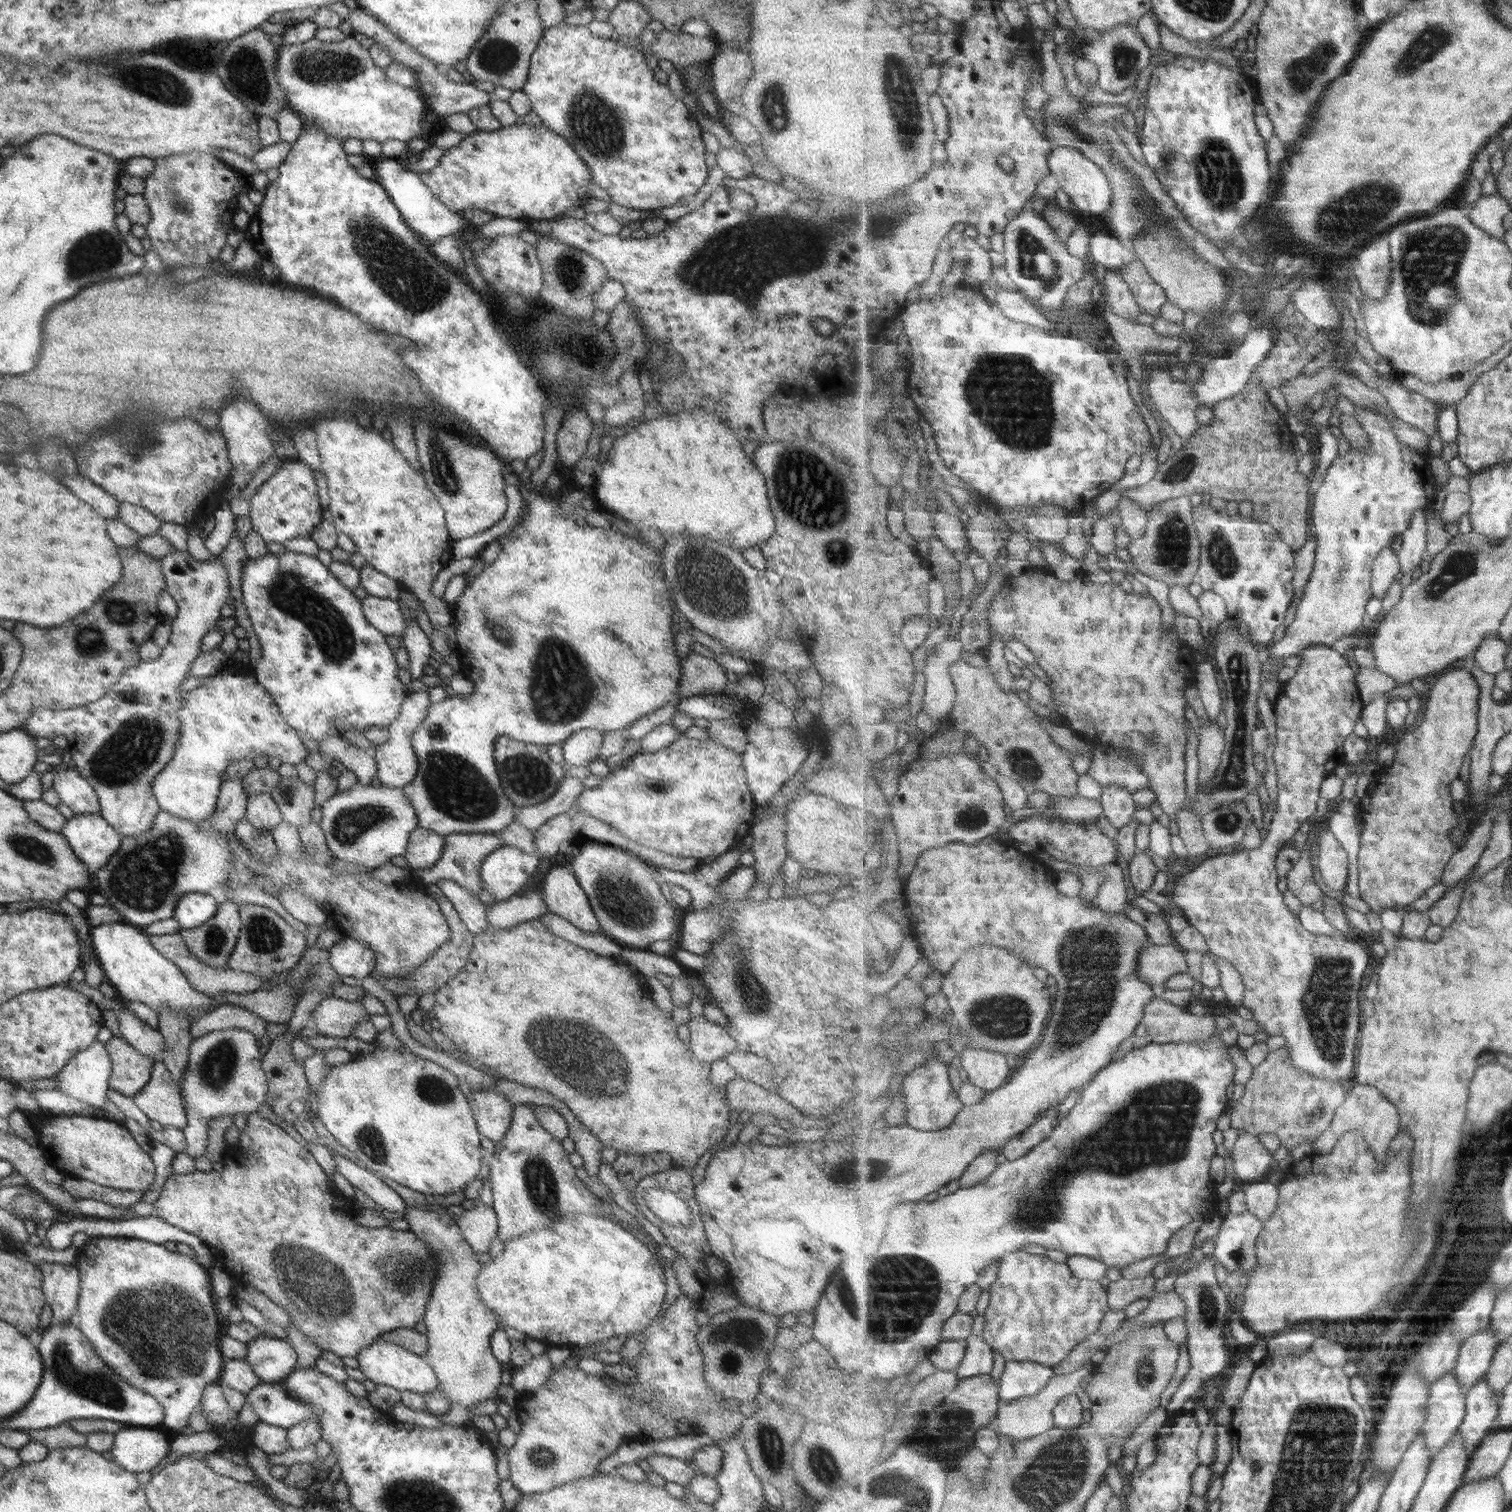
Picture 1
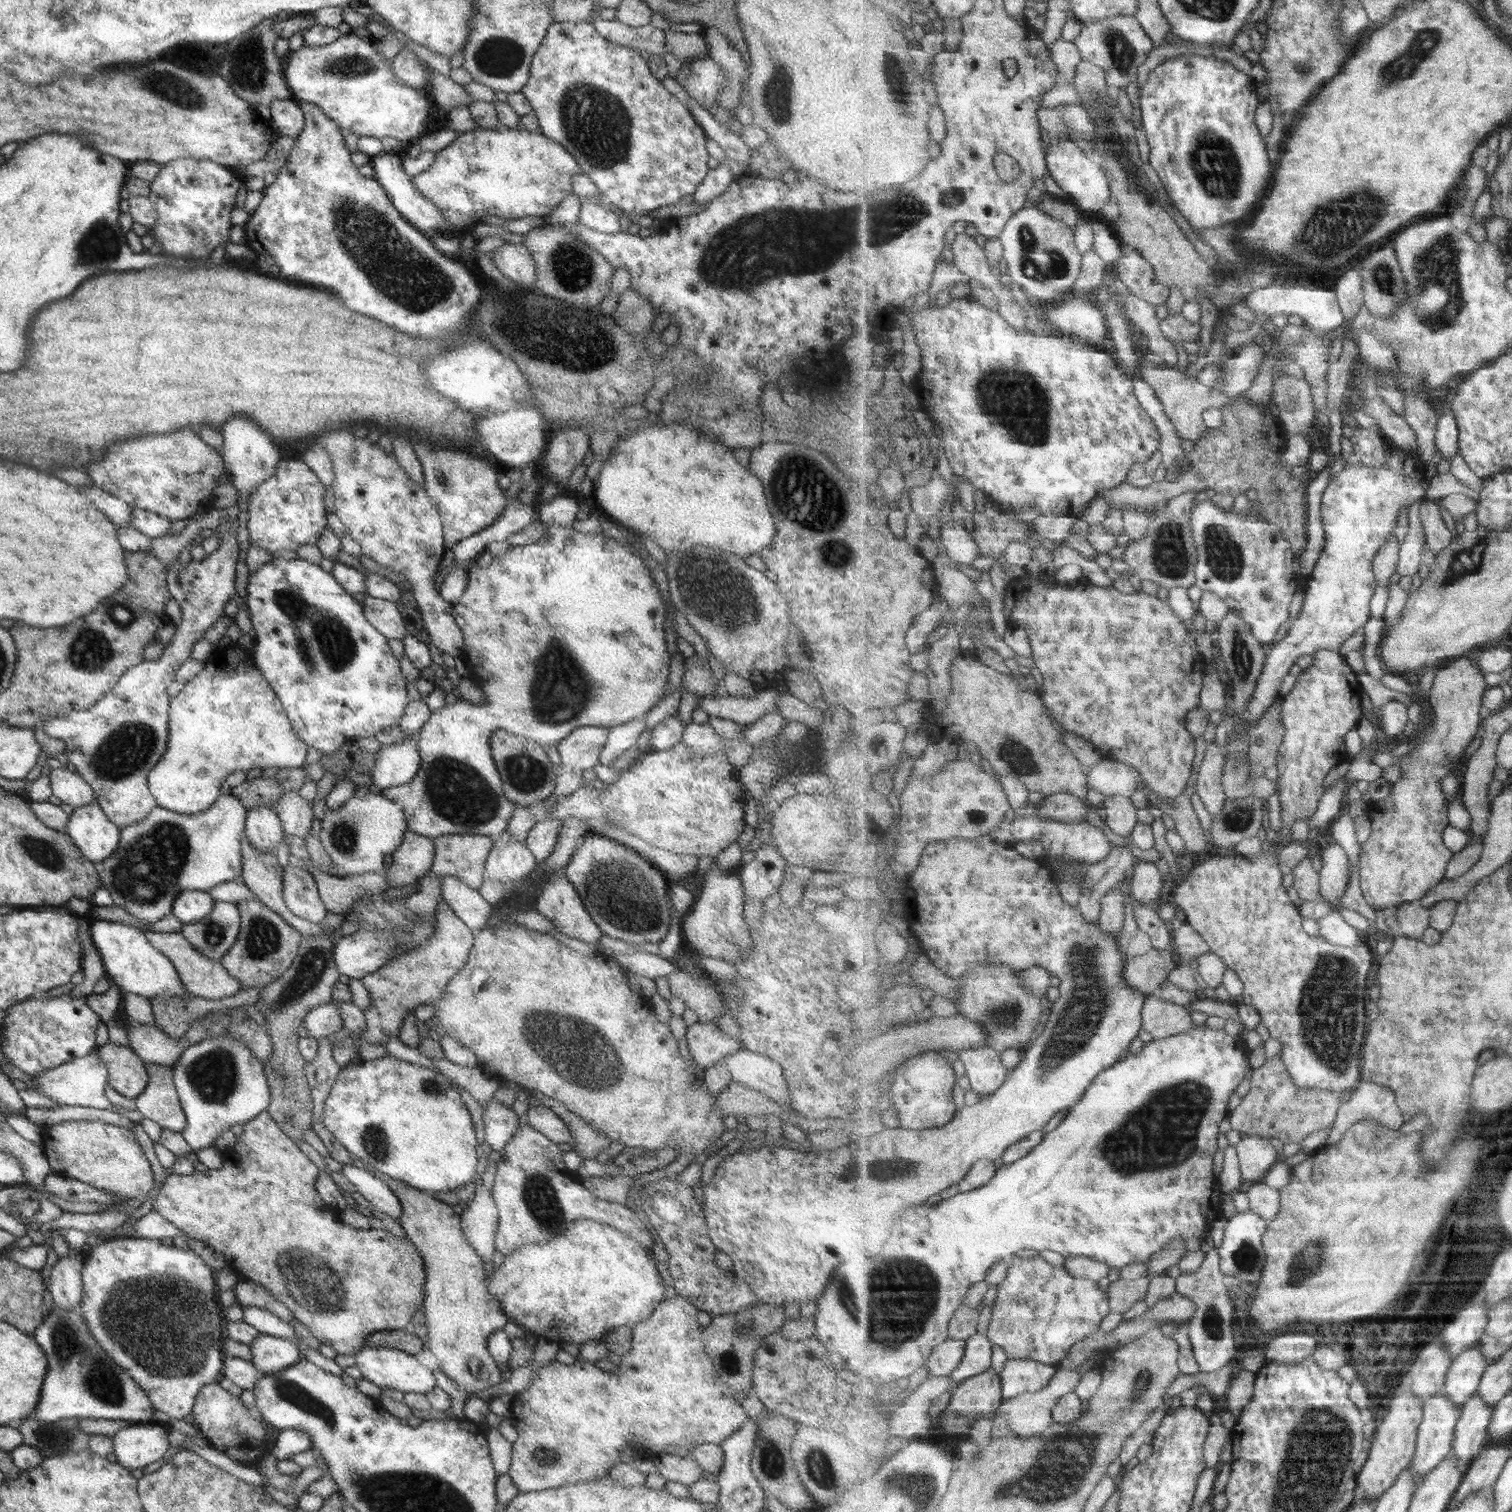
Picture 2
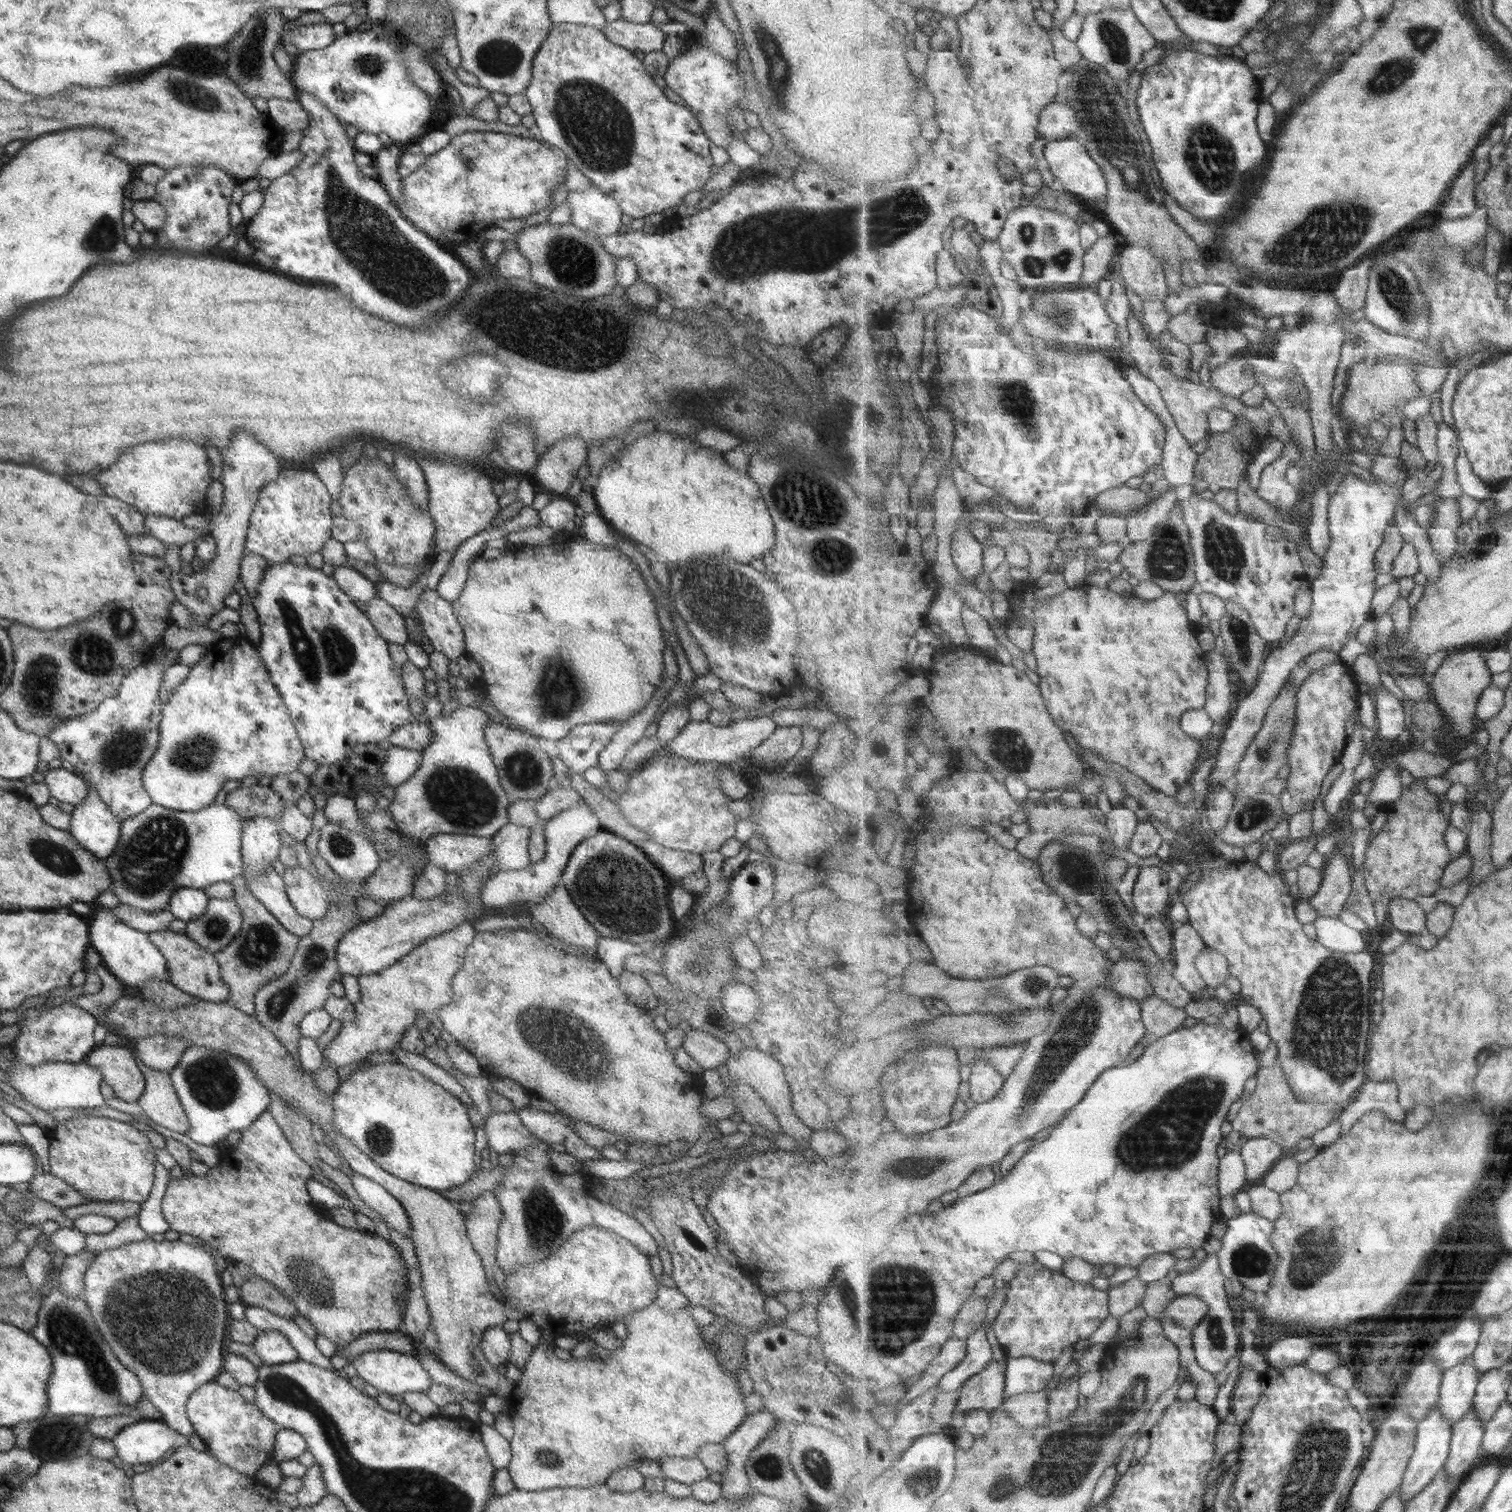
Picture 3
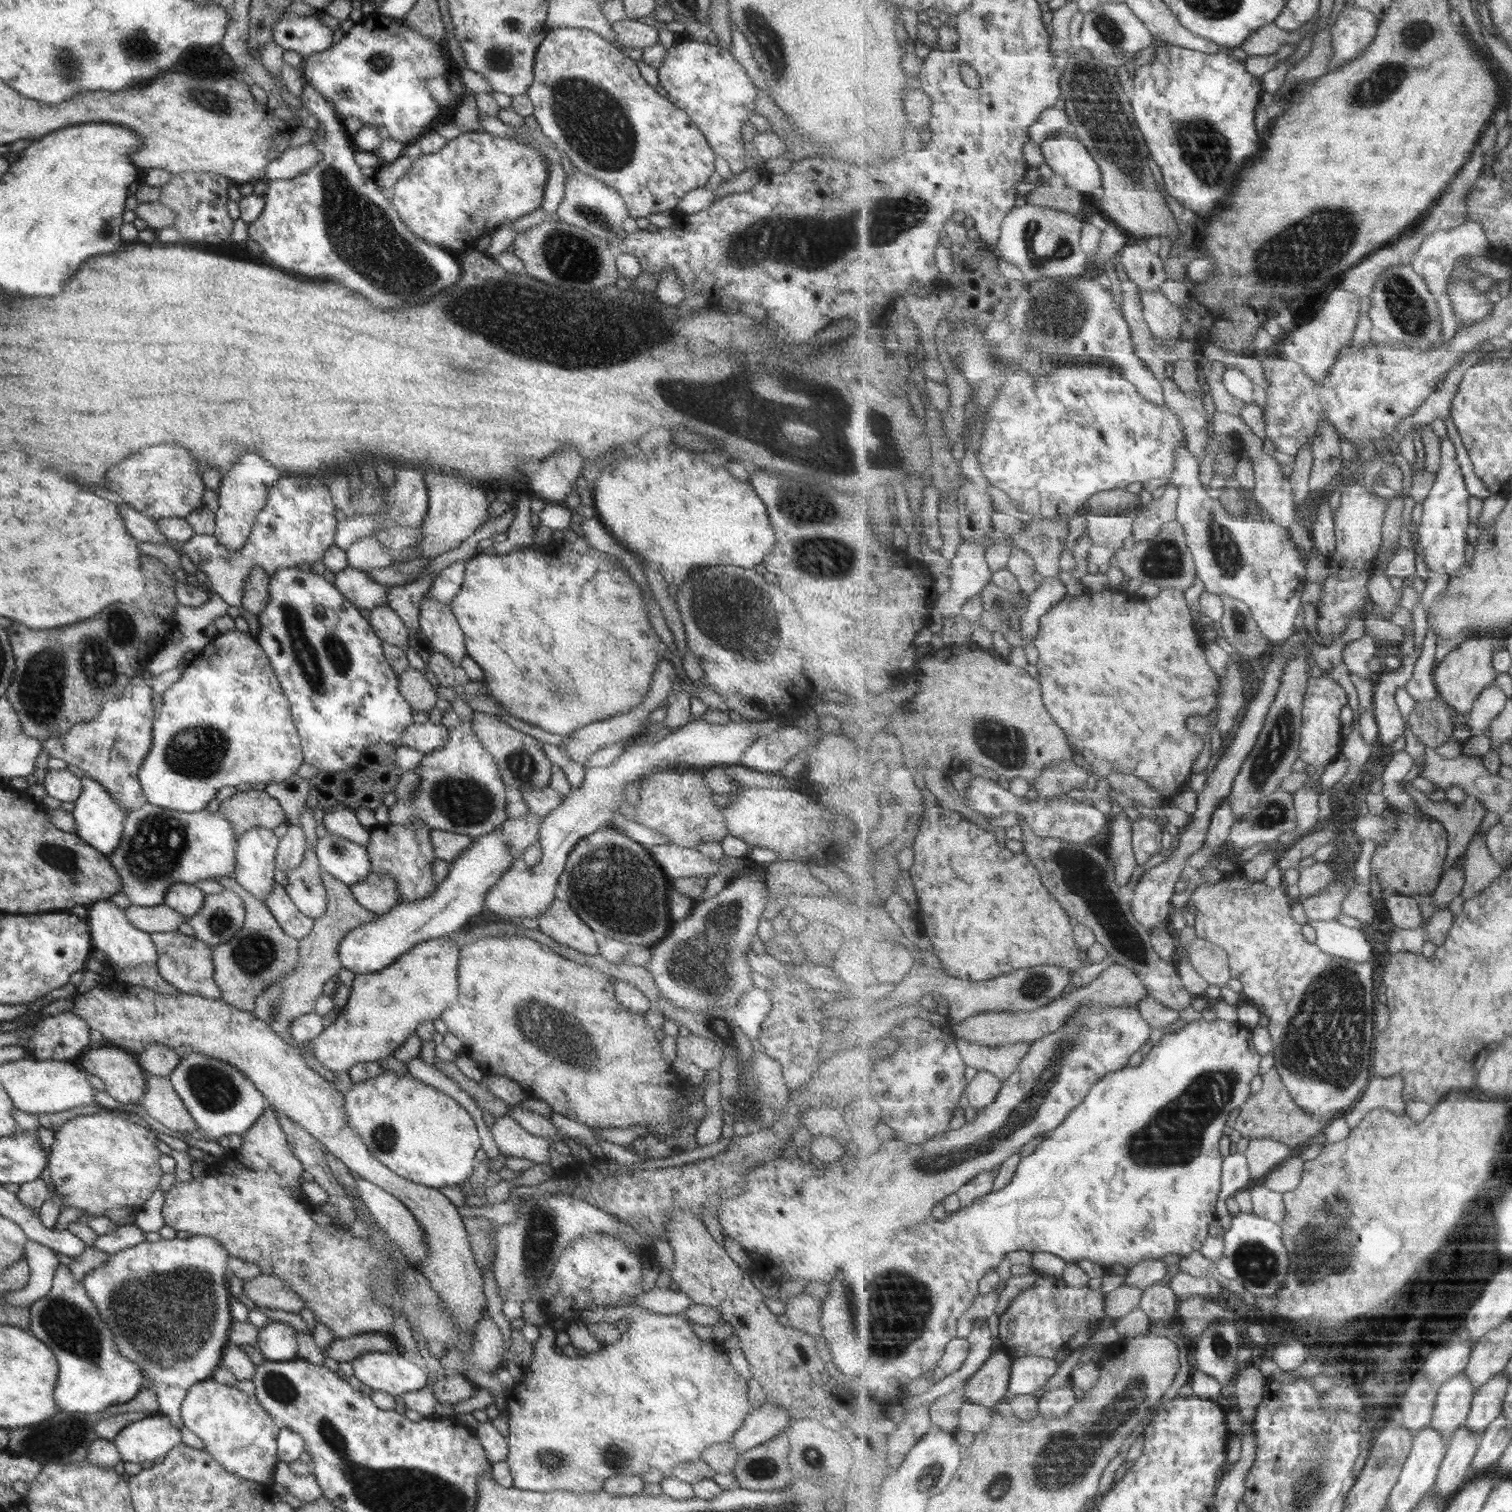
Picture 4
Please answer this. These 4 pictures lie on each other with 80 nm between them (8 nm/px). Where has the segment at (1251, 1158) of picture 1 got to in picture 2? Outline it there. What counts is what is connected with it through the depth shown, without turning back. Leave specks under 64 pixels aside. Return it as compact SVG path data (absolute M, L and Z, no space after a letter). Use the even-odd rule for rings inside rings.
M1243 1135L1236 1144L1242 1177L1256 1183L1279 1160L1281 1155L1268 1138Z

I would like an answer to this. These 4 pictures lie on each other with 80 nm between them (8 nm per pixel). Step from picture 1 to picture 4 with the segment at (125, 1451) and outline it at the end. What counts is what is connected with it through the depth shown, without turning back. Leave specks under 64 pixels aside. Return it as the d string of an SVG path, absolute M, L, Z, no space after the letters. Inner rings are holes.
M151 1414L144 1416L141 1420L130 1422L125 1425L112 1441L117 1447L120 1461L141 1465L142 1462L151 1462L155 1459L165 1457L165 1454L172 1450L173 1446L181 1444L179 1430L163 1414Z

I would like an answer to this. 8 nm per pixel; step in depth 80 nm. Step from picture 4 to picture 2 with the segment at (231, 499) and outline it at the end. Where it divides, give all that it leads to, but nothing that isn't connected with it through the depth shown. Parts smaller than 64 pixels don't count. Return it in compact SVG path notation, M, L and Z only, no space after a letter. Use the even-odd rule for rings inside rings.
M233 418L223 426L222 444L220 457L225 474L231 480L231 486L237 491L237 500L245 497L250 499L251 494L257 490L259 485L274 473L277 461L280 459L275 443L251 422ZM223 515L219 522L219 531L218 531L218 541L219 548L213 552L213 554L209 554L204 557L202 560L198 562L191 561L187 566L183 567L179 564L179 562L175 561L173 565L169 565L166 568L166 589L170 594L170 598L173 599L180 606L180 622L175 627L175 631L173 634L173 638L165 645L164 650L161 651L159 658L157 660L145 661L142 660L140 663L137 663L135 666L129 667L119 678L115 687L113 687L109 692L104 694L104 697L95 703L93 706L90 706L87 710L77 710L77 711L69 711L57 718L47 718L42 722L42 731L47 736L51 736L53 738L57 738L57 740L61 740L63 742L63 750L62 753L67 758L68 763L72 764L75 767L75 773L77 773L91 788L93 794L95 796L95 800L98 802L100 809L105 816L118 828L132 825L137 821L140 821L148 812L151 810L156 804L153 796L148 791L146 787L146 776L147 773L151 772L153 766L157 766L157 762L159 762L159 757L162 755L166 745L166 736L167 736L167 713L168 713L168 704L170 702L170 697L166 695L166 686L171 682L173 678L174 670L184 661L189 659L190 648L193 646L193 640L199 637L201 634L205 632L211 625L213 625L218 619L220 619L224 615L224 604L234 596L233 583L235 580L235 566L237 566L237 555L239 554L239 544L237 544L237 540L235 539L235 534L237 534L237 522L238 515L234 518L229 518L226 515Z

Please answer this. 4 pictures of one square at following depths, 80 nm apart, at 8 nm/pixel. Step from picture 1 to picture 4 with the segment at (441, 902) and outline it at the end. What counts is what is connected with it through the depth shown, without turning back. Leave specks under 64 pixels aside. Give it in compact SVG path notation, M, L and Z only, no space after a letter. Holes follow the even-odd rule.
M446 937L428 939L410 946L396 961L373 974L357 974L351 982L349 999L337 1016L327 1019L321 1034L309 1041L309 1052L313 1058L335 1075L349 1071L357 1062L384 1062L399 1045L414 1034L418 1024L425 1020L439 1019L443 1011L449 1009L457 999L457 962L458 948L446 941Z

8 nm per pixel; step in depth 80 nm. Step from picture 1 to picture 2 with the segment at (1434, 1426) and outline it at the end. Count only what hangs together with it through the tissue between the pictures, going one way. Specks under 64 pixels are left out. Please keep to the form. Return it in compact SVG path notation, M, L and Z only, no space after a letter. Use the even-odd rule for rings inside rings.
M1438 1392L1433 1398L1425 1401L1424 1404L1424 1421L1420 1424L1420 1430L1418 1434L1416 1444L1416 1454L1414 1457L1413 1473L1417 1475L1417 1483L1421 1485L1421 1482L1425 1481L1425 1477L1429 1473L1433 1472L1445 1457L1451 1453L1452 1446L1455 1440L1455 1429L1459 1422L1462 1409L1458 1402L1451 1400L1443 1392Z

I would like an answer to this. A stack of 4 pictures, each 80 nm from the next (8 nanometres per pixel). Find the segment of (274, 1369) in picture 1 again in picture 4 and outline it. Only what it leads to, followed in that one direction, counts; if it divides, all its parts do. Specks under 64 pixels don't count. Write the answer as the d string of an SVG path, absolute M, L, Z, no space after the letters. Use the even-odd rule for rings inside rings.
M267 1321L263 1328L258 1329L257 1342L254 1345L265 1361L293 1361L298 1356L297 1332L293 1327L279 1321Z

